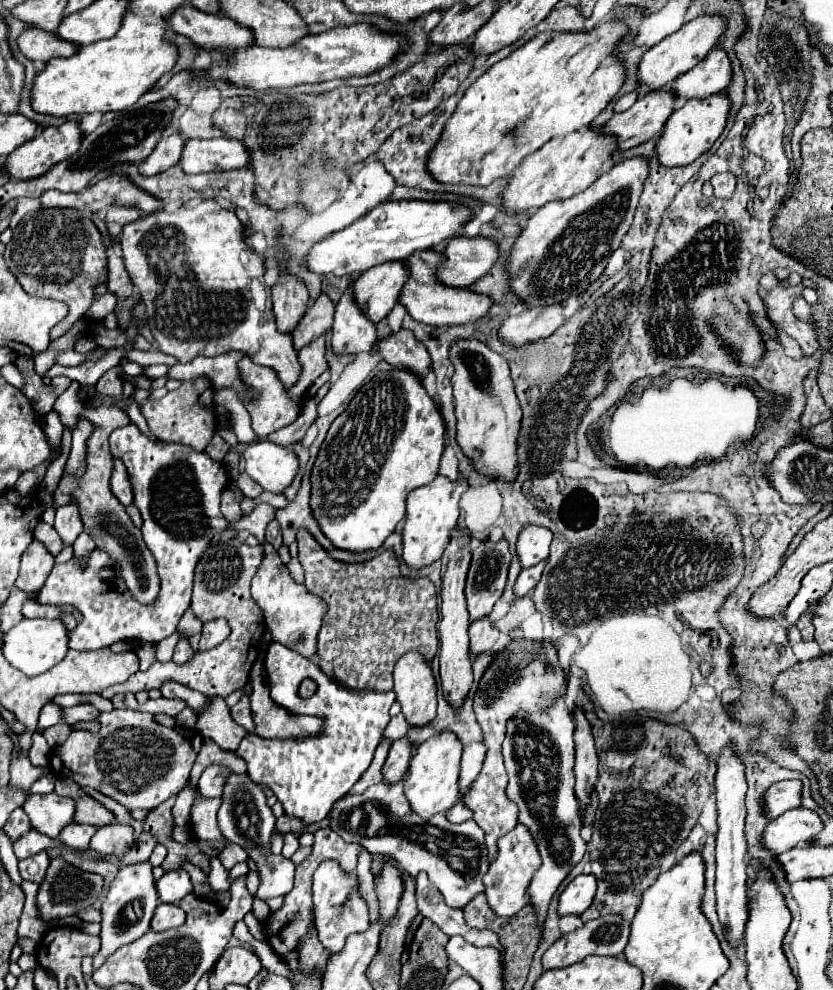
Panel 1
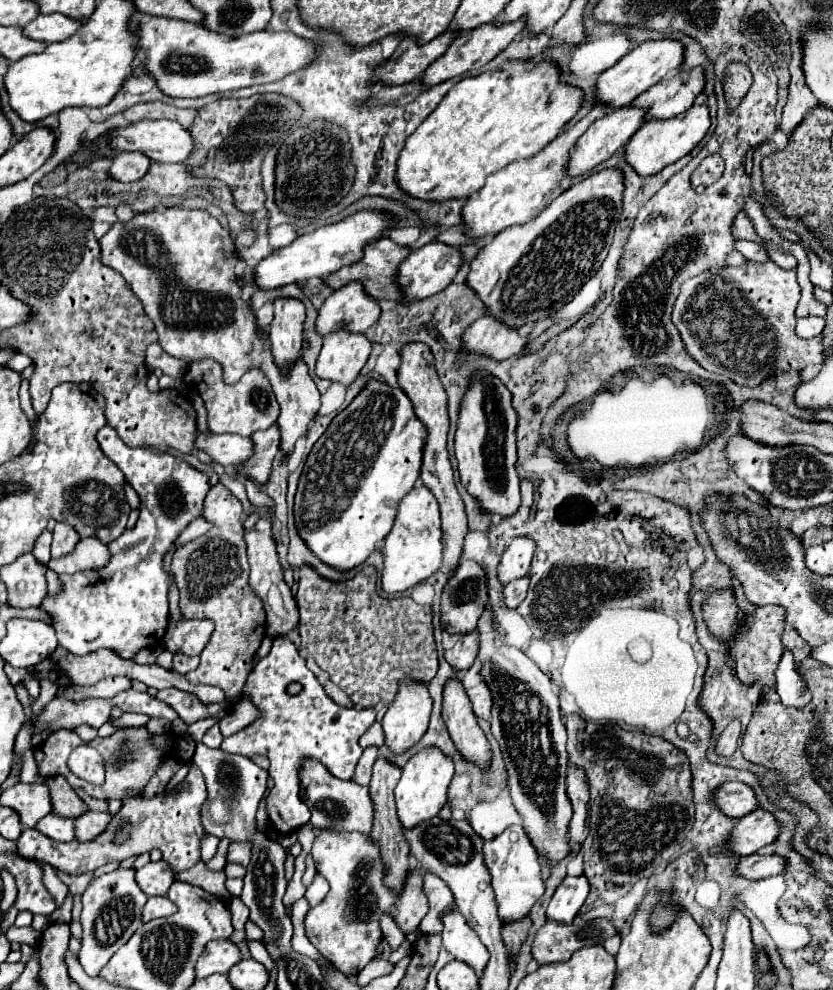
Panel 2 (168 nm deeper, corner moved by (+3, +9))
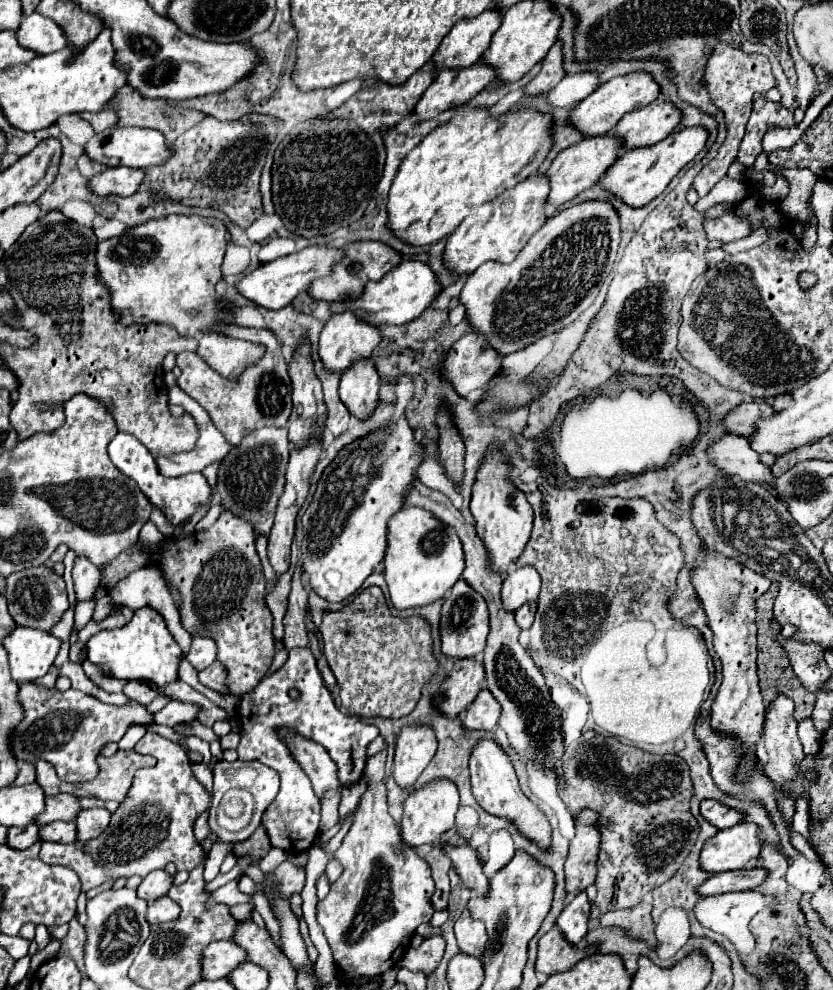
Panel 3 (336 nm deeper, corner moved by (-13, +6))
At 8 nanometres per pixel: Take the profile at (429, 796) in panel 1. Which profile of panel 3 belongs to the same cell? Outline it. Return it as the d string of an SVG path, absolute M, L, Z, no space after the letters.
M436 778L414 792L404 802L404 816L402 816L402 840L408 846L420 846L420 844L434 844L438 842L440 834L450 830L454 826L454 818L458 812L458 788L450 778Z

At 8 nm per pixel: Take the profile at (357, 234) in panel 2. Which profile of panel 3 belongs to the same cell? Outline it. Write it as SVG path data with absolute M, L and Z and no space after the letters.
M312 244L312 246L306 246L306 248L302 248L302 250L298 250L290 256L276 258L272 262L262 264L254 272L246 274L236 284L236 288L240 290L242 296L252 300L254 304L264 306L268 310L280 310L280 308L288 306L300 292L306 292L314 280L330 276L332 270L334 270L334 264L338 264L342 258L344 258L344 250L338 248L338 246Z

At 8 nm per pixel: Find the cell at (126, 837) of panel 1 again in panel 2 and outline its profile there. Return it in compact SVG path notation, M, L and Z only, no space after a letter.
M86 811L80 817L74 819L76 825L76 839L78 841L90 841L92 837L100 835L106 825L110 823L110 813L98 813L98 811Z

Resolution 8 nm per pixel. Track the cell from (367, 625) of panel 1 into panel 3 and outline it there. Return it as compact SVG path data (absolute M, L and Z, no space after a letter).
M368 586L340 610L324 612L320 632L326 660L340 684L342 708L362 716L408 716L422 694L426 682L440 664L432 650L430 624L422 616L392 616L378 586Z

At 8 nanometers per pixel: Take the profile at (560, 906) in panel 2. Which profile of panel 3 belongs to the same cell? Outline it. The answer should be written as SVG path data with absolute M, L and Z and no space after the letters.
M580 892L572 898L572 902L566 904L556 924L566 936L566 940L570 940L572 944L578 944L588 932L588 918L590 918L590 900L586 892Z

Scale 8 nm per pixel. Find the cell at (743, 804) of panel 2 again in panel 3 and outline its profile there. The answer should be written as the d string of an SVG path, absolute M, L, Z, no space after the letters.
M704 800L704 802L700 804L700 812L702 812L702 816L704 816L710 824L714 824L714 826L720 828L720 830L732 828L732 826L740 824L742 818L744 818L744 812L742 812L742 810L730 808L730 806L726 806L726 804L718 802L718 800Z

